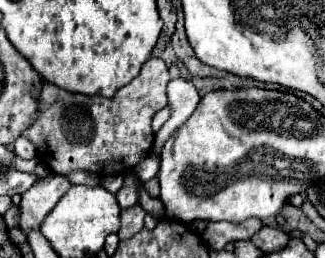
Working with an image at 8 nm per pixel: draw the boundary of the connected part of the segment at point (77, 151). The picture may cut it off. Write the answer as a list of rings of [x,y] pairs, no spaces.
[[[149,58],[139,76],[123,86],[113,98],[75,94],[75,108],[71,92],[47,82],[41,90],[39,118],[23,132],[23,136],[35,142],[39,162],[43,162],[53,174],[67,176],[75,170],[87,170],[107,176],[127,172],[151,154],[151,120],[167,106],[167,82],[169,70],[165,62],[161,58]]]

